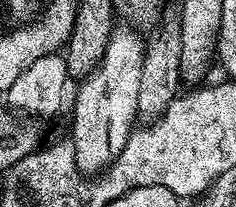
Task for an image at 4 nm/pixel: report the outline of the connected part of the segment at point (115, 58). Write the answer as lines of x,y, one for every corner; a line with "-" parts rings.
116,29
112,34
109,44
105,48
105,56
101,56
99,65
78,83
79,91
74,91
75,115
71,118
71,135
69,141
75,148
75,159
82,174
88,176
98,175
114,162
115,157
125,148
131,131
136,125
135,118
139,114
137,96
140,96
142,60
145,49
144,39
139,39
134,34
134,29

